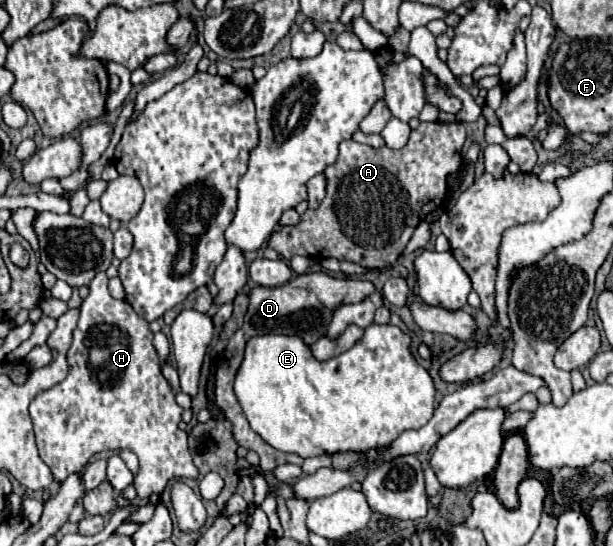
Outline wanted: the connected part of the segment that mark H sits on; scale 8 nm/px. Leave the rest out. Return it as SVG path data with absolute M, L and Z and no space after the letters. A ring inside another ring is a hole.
M99 272L89 286L89 296L81 304L79 324L73 330L73 342L67 352L67 378L61 384L37 394L29 406L29 414L33 418L39 456L51 468L57 482L63 482L69 474L83 470L89 458L99 452L129 448L139 458L139 474L133 486L137 494L145 498L151 494L161 494L173 476L197 478L199 472L191 462L187 432L179 429L183 408L179 408L175 402L175 394L161 374L161 362L157 350L153 348L153 332L149 330L149 322L139 318L139 314L135 314L131 304L125 300L115 300L107 290L107 282L107 274Z

